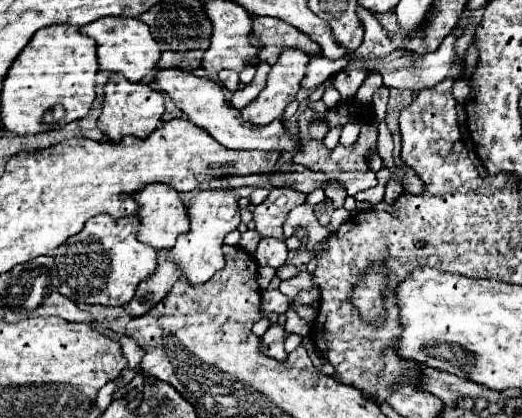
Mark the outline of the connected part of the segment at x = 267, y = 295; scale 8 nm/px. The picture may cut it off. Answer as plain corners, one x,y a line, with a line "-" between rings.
265,290
263,298
261,298
261,312
267,316
271,312
275,314
285,314
287,312
287,296
281,294
279,290

